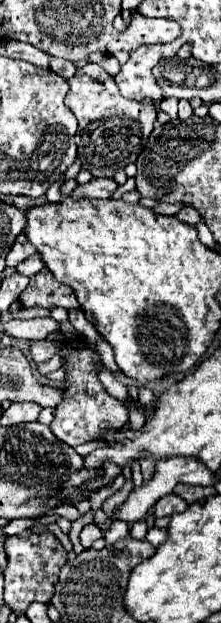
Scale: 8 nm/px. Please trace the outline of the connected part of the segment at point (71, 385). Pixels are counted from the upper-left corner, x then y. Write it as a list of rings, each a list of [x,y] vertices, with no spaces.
[[[82,337],[72,339],[72,341],[66,339],[62,347],[56,347],[48,339],[30,341],[30,355],[32,355],[32,361],[34,363],[44,363],[44,361],[52,359],[52,355],[56,355],[56,353],[62,355],[62,365],[66,367],[66,379],[64,379],[62,403],[58,403],[56,417],[50,423],[52,433],[62,443],[66,443],[70,447],[76,447],[76,445],[82,445],[82,443],[88,443],[88,441],[98,439],[102,431],[122,429],[126,425],[126,421],[128,421],[128,411],[126,411],[126,407],[118,399],[110,397],[106,393],[106,389],[102,387],[102,383],[98,381],[98,373],[102,371],[104,365],[102,365],[100,355],[96,353],[94,345],[88,343]]]

